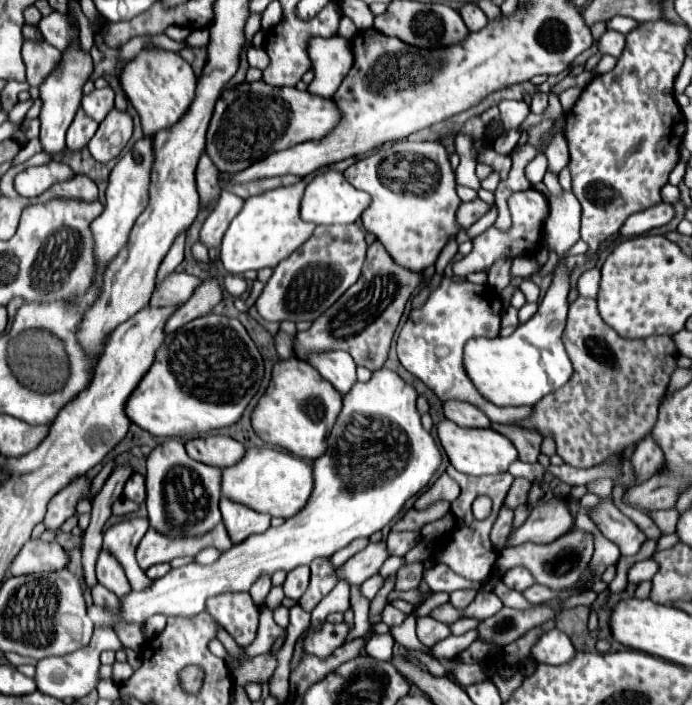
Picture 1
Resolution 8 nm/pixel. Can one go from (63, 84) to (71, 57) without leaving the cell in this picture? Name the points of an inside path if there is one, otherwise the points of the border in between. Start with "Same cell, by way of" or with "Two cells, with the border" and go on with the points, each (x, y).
Same cell, by way of (66, 71)

